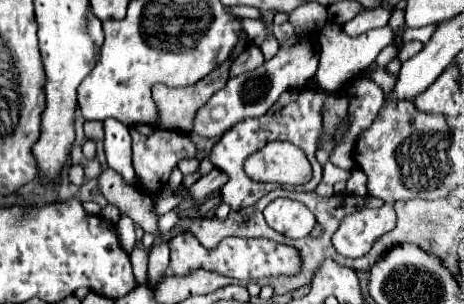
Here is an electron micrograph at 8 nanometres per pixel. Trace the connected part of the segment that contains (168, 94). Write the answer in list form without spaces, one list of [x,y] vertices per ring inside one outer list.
[[[231,61],[187,89],[167,89],[165,85],[155,85],[153,99],[159,109],[159,127],[189,133],[189,129],[193,129],[197,111],[227,83],[229,65]]]

